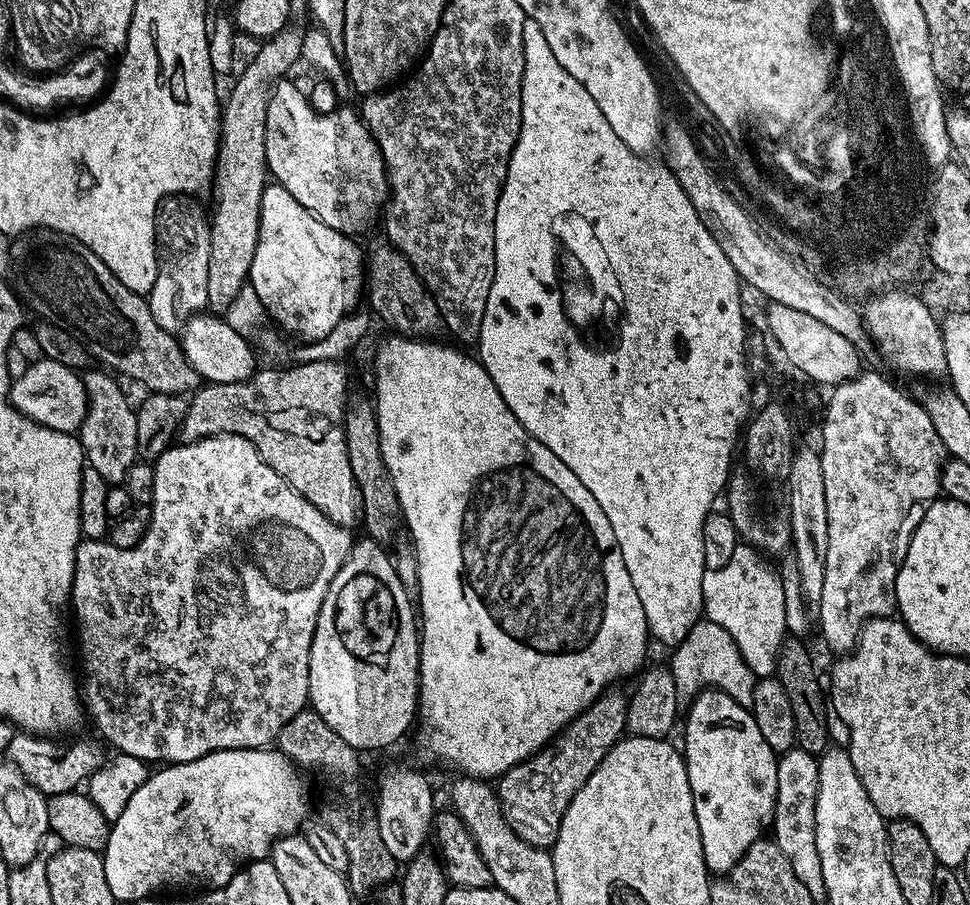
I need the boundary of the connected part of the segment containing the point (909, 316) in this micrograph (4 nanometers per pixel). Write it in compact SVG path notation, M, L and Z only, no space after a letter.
M884 290L880 300L862 308L862 319L875 351L896 372L904 376L940 376L947 373L946 350L940 333L940 322L920 300L919 295Z

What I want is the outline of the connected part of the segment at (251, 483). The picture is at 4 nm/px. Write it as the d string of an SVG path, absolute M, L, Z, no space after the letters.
M233 432L207 436L201 440L180 442L167 448L154 462L154 498L152 525L142 542L133 548L119 548L107 539L81 539L74 558L74 582L70 601L71 615L76 615L76 632L80 635L80 660L88 675L86 712L96 728L116 747L117 753L145 762L185 764L216 752L219 748L266 748L279 737L282 726L309 707L308 667L310 646L326 590L334 582L334 574L352 552L354 536L318 510L302 494L298 494L258 454L246 438Z

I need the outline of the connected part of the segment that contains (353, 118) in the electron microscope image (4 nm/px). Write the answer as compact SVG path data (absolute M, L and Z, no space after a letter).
M281 78L275 81L266 106L266 162L271 179L286 186L286 190L290 190L290 194L310 210L310 214L326 222L326 226L355 237L356 232L366 231L375 220L377 223L390 192L380 148L355 107L338 106L330 114L318 114L307 95L303 91L300 93L299 86L288 80Z

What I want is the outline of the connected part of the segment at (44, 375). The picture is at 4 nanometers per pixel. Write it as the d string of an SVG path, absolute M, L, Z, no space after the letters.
M45 358L31 361L22 378L11 381L10 399L24 416L59 432L79 433L86 418L88 399L81 373L67 368L61 362Z

